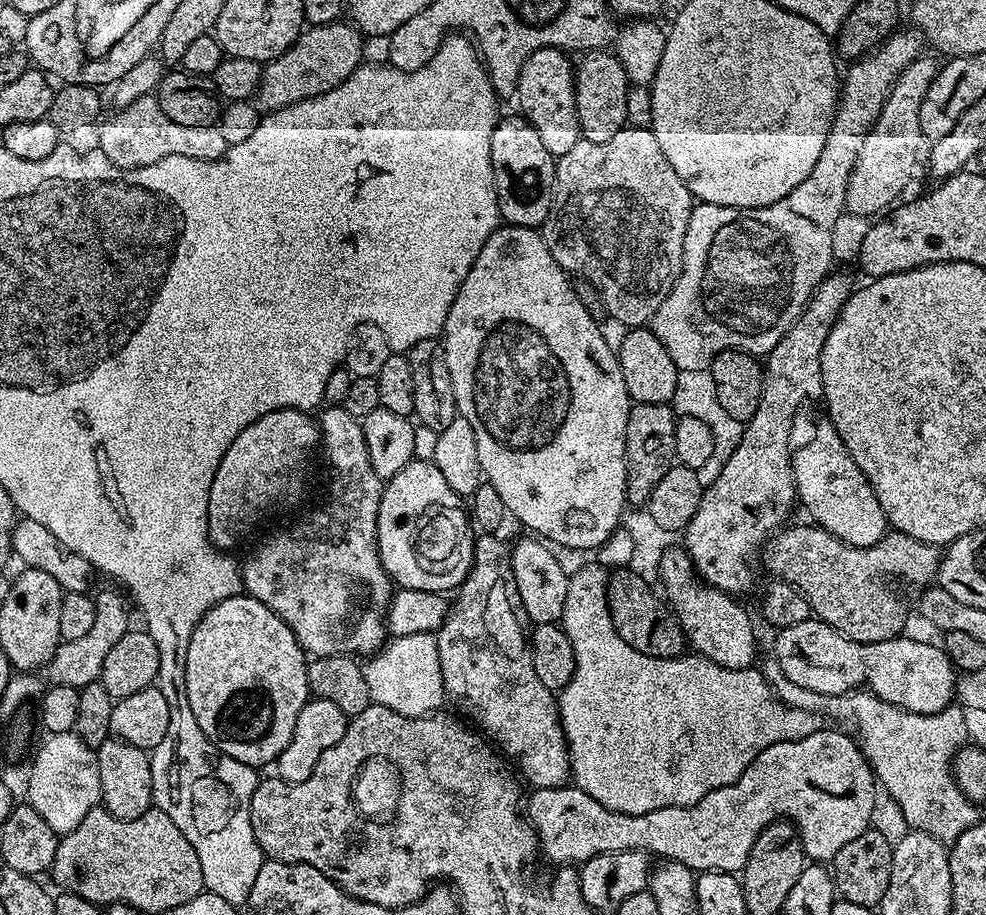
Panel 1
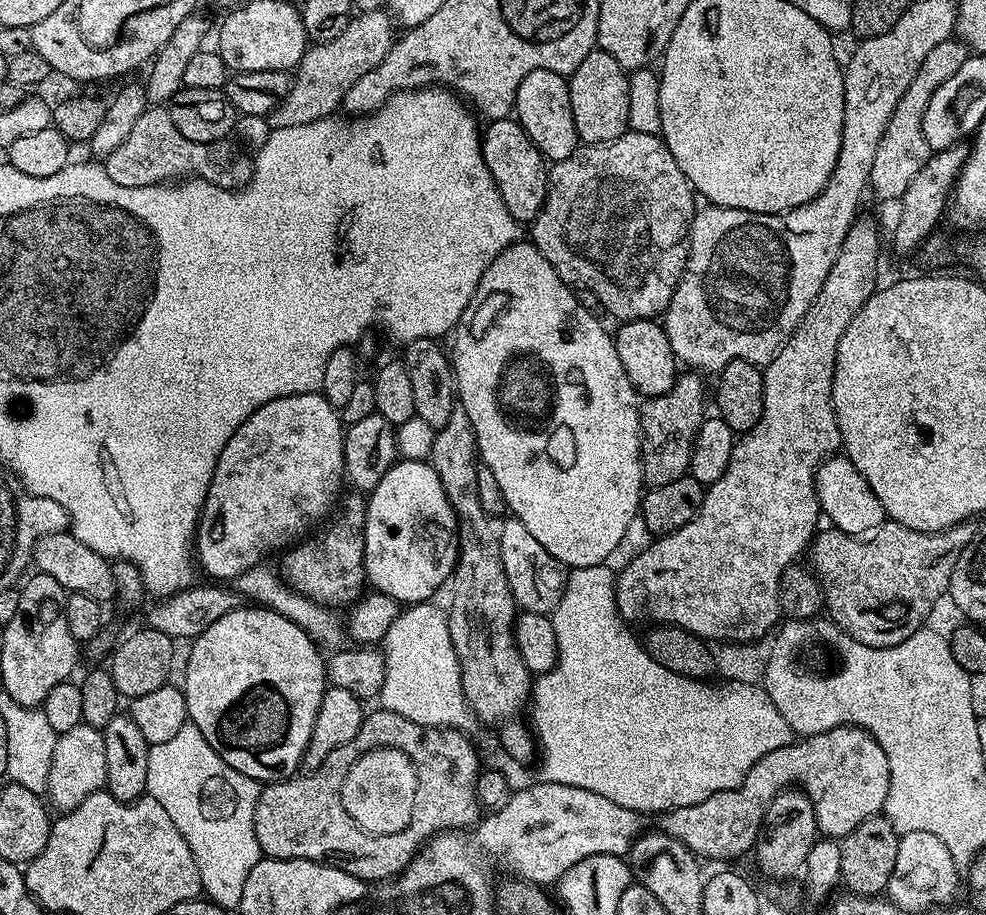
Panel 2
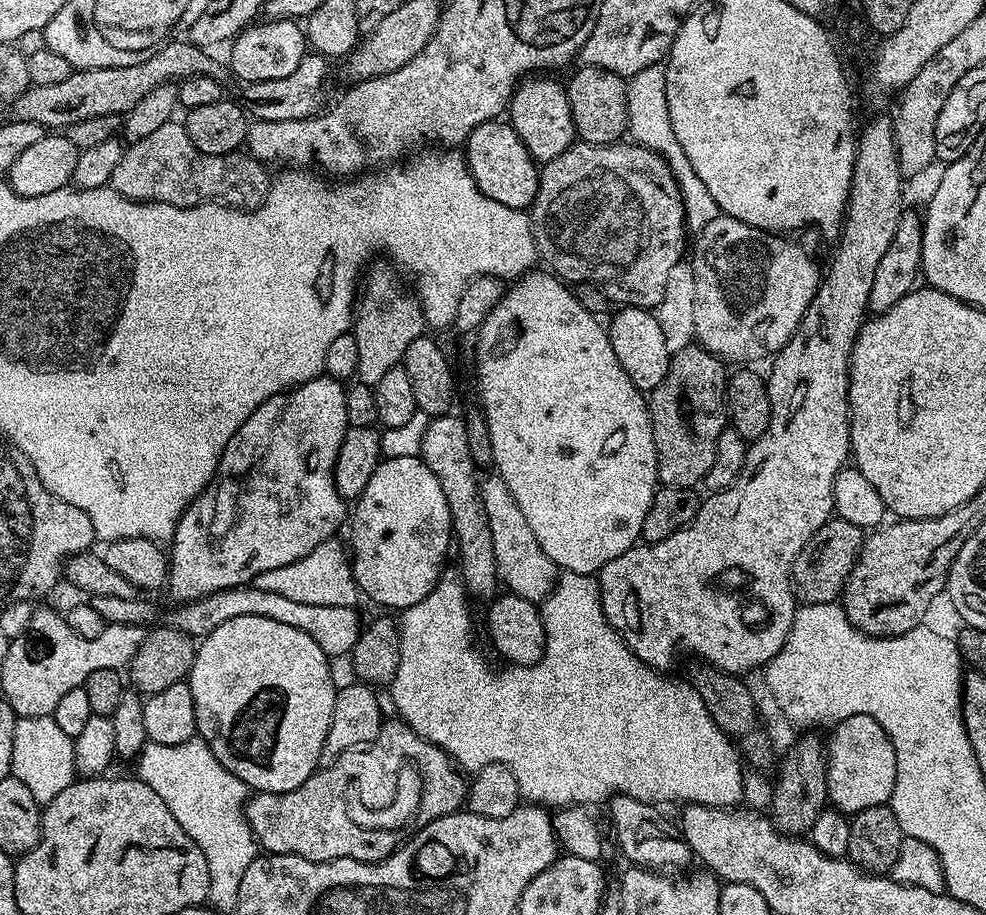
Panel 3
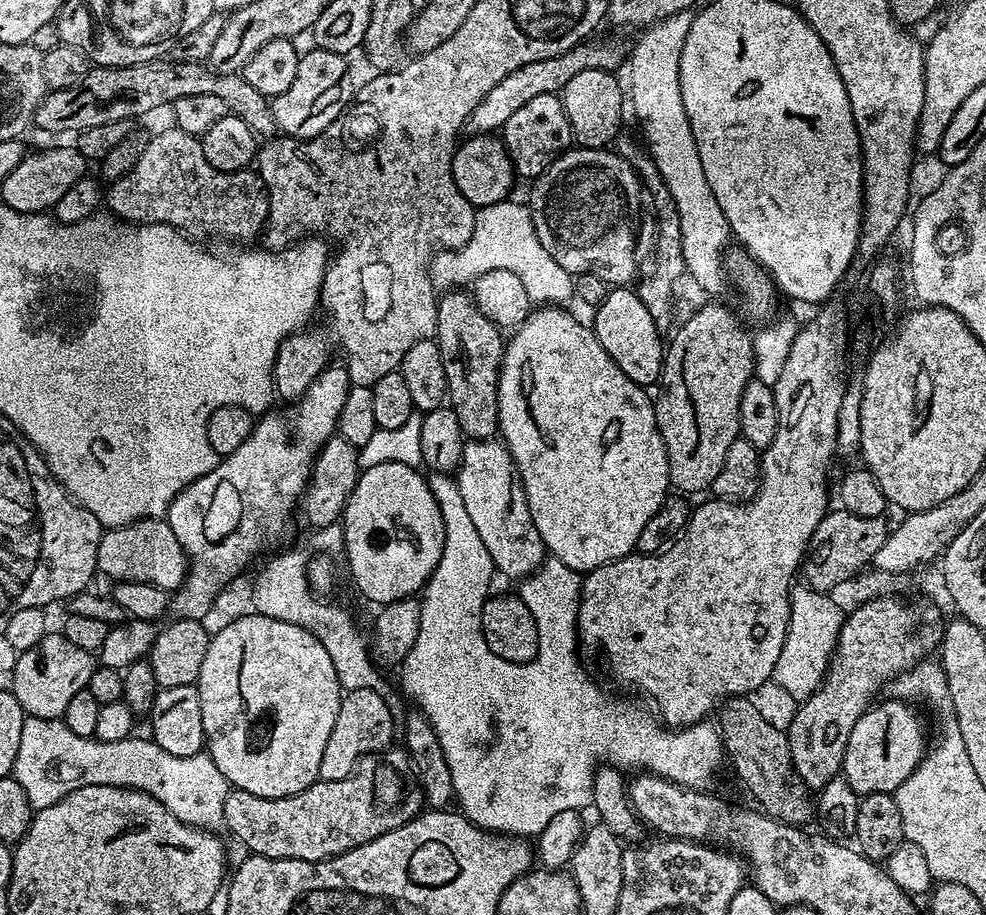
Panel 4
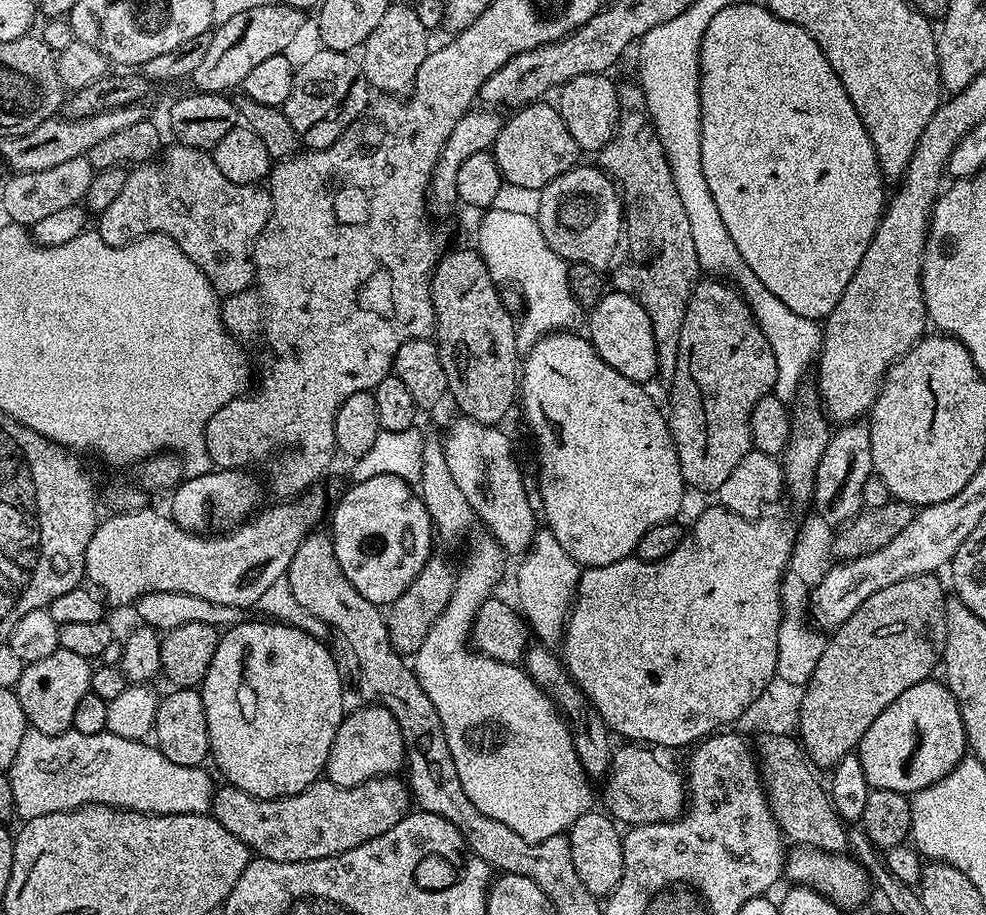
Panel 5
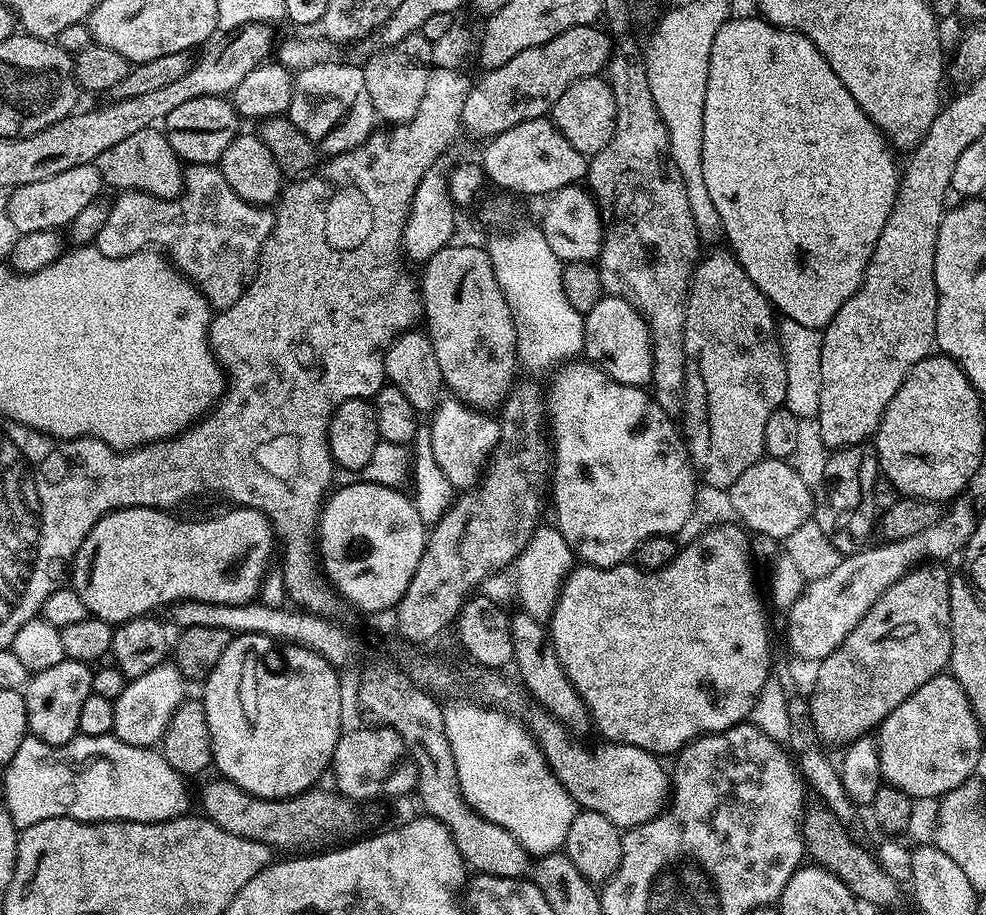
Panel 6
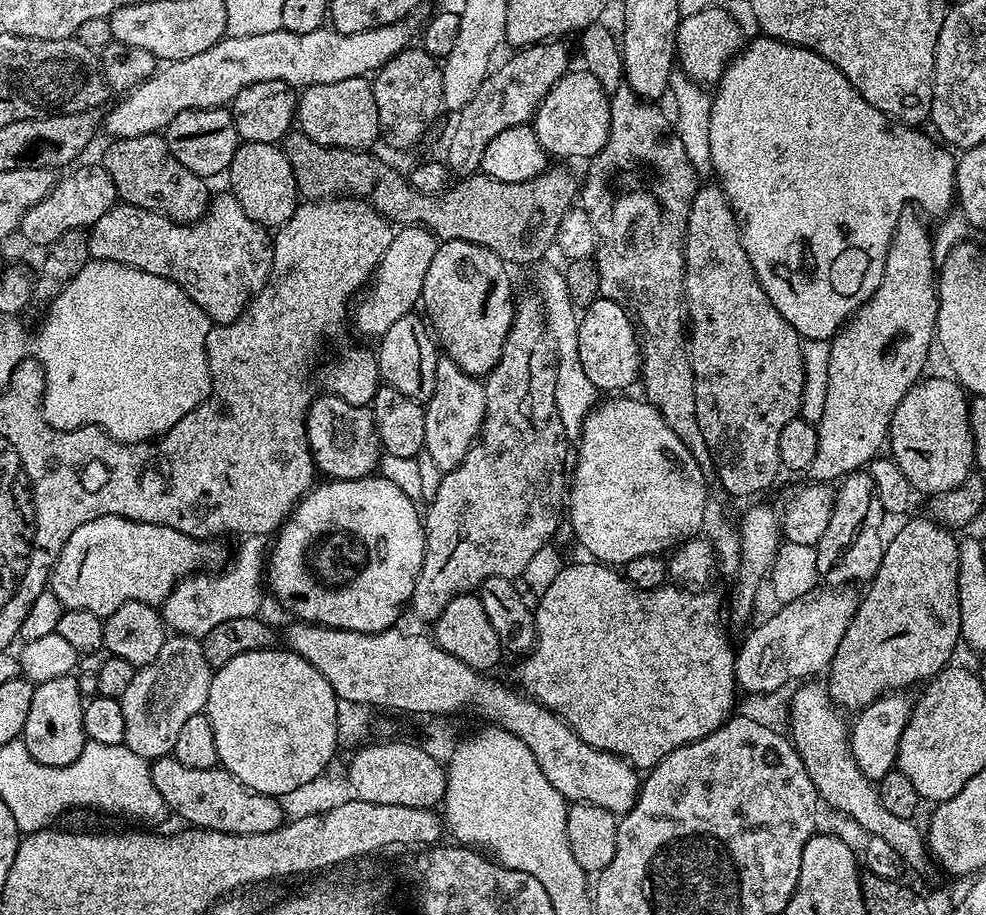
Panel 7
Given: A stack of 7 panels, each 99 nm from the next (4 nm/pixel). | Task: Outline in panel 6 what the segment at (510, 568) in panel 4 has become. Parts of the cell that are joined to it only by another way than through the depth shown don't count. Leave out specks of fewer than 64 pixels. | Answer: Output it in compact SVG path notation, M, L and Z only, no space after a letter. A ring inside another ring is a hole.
M459 398L441 399L440 407L431 413L434 458L438 458L438 466L442 466L442 474L450 478L453 489L467 490L479 481L494 445L500 441L499 419L492 417L491 420L488 416L491 415Z

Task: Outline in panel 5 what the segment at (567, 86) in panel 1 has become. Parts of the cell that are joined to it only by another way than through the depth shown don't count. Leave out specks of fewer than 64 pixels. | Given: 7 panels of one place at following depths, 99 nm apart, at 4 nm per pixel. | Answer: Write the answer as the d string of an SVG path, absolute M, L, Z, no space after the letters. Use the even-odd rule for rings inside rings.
M529 102L517 107L516 112L511 117L505 119L502 130L498 138L492 143L490 149L492 156L498 162L498 170L505 185L513 184L516 188L533 188L539 190L544 188L551 180L558 178L558 174L566 174L566 170L577 167L578 159L581 155L580 148L570 138L570 130L566 130L566 122L562 122L562 114L555 103L548 102Z

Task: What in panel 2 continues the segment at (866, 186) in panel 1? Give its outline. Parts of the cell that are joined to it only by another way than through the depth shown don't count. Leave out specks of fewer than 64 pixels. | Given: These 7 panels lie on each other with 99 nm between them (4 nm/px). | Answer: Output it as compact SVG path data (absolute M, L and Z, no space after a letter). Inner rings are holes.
M950 38L946 42L938 42L938 46L934 46L934 50L926 54L922 66L918 66L918 74L914 74L914 82L910 82L906 94L902 94L886 126L886 134L882 134L878 154L874 154L874 166L870 170L868 183L871 191L877 192L880 200L902 197L914 174L928 160L930 149L926 134L922 134L922 118L926 114L926 106L930 106L930 98L934 98L934 90L938 90L938 86L942 86L946 78L951 78L962 67L962 62L968 60L969 55L970 49L963 40Z

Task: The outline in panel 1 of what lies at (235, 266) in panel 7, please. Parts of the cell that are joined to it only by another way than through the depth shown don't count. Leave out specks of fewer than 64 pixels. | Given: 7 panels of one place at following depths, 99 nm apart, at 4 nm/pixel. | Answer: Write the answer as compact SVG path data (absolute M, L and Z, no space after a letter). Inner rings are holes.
M152 94L138 98L123 110L113 112L108 121L105 119L99 125L101 128L96 140L100 143L97 144L98 151L120 168L150 166L154 162L162 162L162 158L171 156L191 160L223 160L230 147L226 138L222 138L219 127L212 124L178 126L178 122L170 122L170 118L162 114L162 106L158 106L155 95Z

